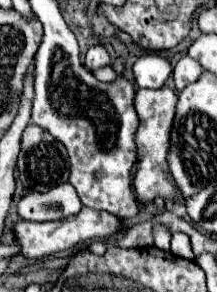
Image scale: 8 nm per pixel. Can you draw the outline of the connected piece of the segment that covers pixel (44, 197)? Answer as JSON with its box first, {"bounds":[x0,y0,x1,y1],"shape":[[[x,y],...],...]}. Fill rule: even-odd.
{"bounds":[19,183,81,221],"shape":[[[63,183],[47,193],[29,193],[19,201],[19,215],[27,221],[57,221],[81,211],[75,187]]]}

